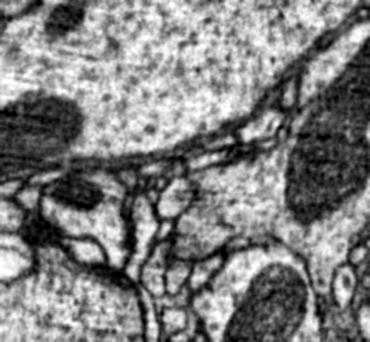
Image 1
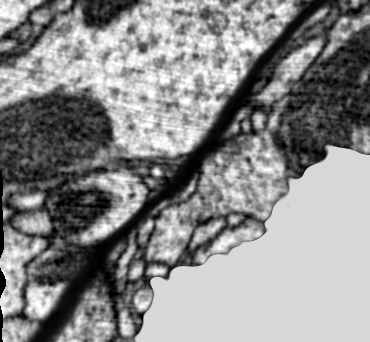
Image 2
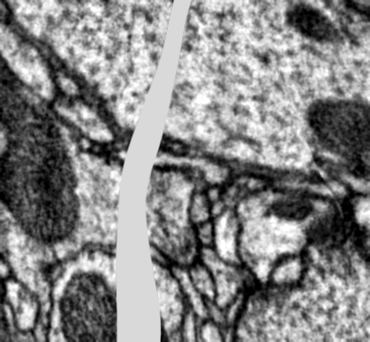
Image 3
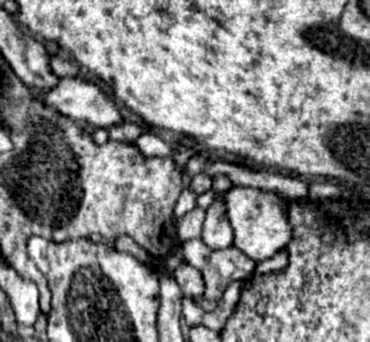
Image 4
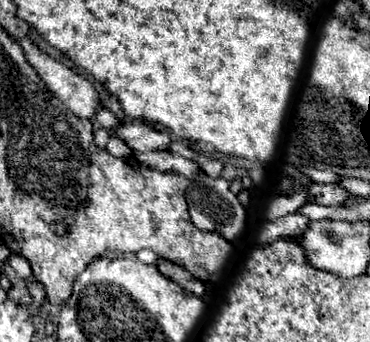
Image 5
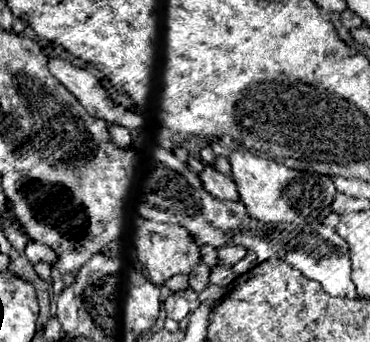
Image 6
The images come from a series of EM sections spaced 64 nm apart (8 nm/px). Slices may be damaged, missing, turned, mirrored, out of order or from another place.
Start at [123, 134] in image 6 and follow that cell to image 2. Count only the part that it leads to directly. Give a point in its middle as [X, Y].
[258, 117]

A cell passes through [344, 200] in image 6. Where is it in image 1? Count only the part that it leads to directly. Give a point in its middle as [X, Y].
[27, 198]

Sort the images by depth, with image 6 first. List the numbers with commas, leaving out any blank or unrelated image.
6, 2, 5, 1, 3, 4

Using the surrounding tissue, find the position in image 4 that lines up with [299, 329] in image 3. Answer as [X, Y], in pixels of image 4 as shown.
[287, 312]

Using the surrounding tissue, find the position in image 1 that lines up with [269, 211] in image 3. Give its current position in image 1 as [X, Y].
[105, 202]

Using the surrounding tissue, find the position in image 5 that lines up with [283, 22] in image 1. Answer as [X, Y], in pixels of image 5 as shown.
[105, 37]

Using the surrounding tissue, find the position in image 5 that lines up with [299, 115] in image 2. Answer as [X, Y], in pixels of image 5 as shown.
[57, 136]

